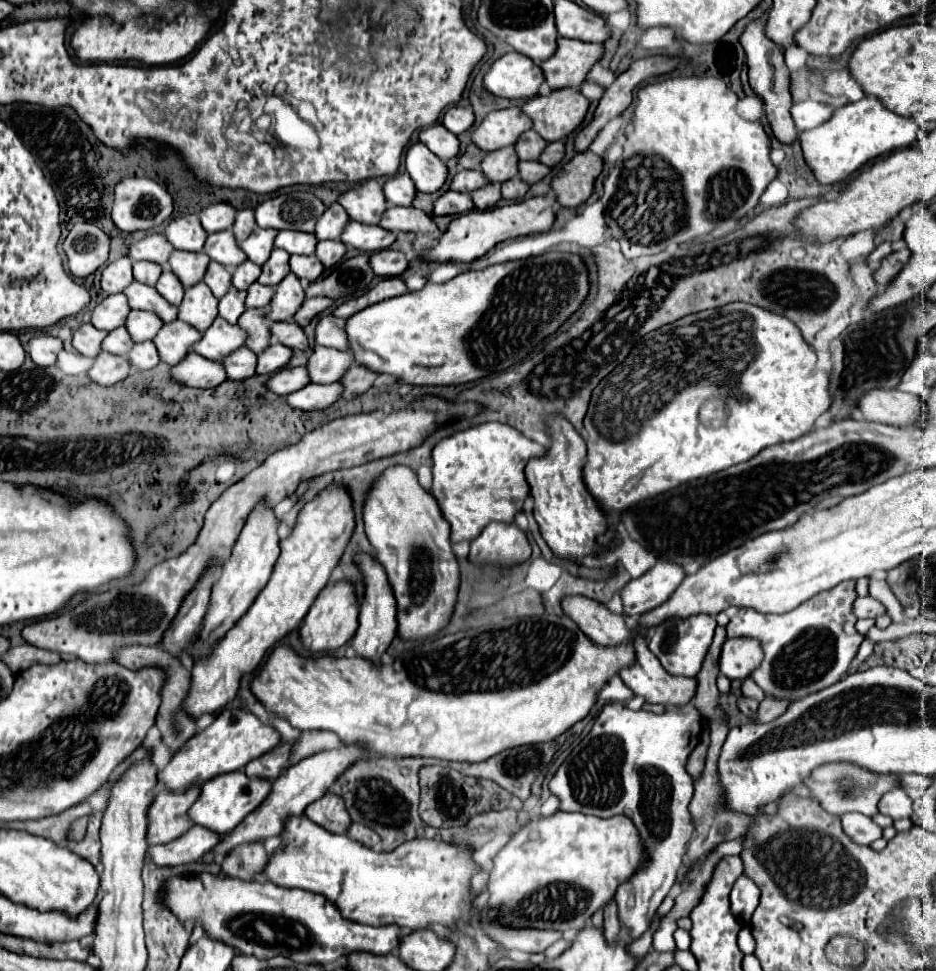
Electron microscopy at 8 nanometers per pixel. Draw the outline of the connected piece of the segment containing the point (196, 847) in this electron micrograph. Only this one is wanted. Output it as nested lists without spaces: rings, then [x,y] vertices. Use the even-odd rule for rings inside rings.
[[[193,825],[185,835],[179,839],[155,845],[149,849],[149,857],[157,865],[183,865],[183,863],[195,863],[201,859],[201,855],[209,853],[217,843],[221,843],[219,833],[213,833],[201,825]]]

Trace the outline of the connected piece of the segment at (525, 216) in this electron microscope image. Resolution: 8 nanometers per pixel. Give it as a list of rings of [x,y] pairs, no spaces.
[[[545,195],[545,197],[531,197],[521,203],[495,207],[489,211],[469,211],[467,215],[461,215],[451,221],[449,229],[443,233],[437,247],[423,253],[423,259],[439,261],[439,263],[443,261],[467,261],[469,263],[469,261],[483,257],[489,249],[493,249],[501,241],[549,231],[555,221],[555,203],[557,203],[555,195]]]

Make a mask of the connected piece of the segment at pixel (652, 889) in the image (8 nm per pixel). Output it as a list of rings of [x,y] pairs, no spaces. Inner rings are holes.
[[[693,701],[685,707],[667,707],[663,715],[649,711],[629,711],[623,703],[609,703],[603,707],[589,735],[579,743],[577,749],[563,761],[563,765],[553,775],[549,789],[553,795],[561,799],[563,811],[577,811],[595,817],[613,817],[627,815],[637,825],[643,845],[647,851],[647,863],[641,873],[633,875],[627,883],[617,889],[615,901],[619,911],[619,921],[631,935],[631,939],[639,939],[653,921],[653,915],[669,889],[675,885],[677,875],[683,865],[685,845],[693,837],[693,823],[689,815],[689,801],[693,797],[693,779],[689,777],[685,765],[699,743],[701,735],[701,713],[697,713]]]

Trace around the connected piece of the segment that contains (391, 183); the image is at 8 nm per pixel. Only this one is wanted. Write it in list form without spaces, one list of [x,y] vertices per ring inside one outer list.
[[[399,175],[399,177],[387,179],[383,183],[383,191],[391,205],[407,205],[407,207],[413,203],[415,193],[417,193],[409,175]]]

